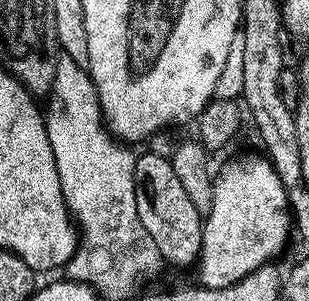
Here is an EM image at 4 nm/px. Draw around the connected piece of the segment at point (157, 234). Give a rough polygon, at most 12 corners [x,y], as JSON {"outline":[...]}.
{"outline":[[171,159],[136,160],[137,211],[165,264],[188,267],[204,221]]}

